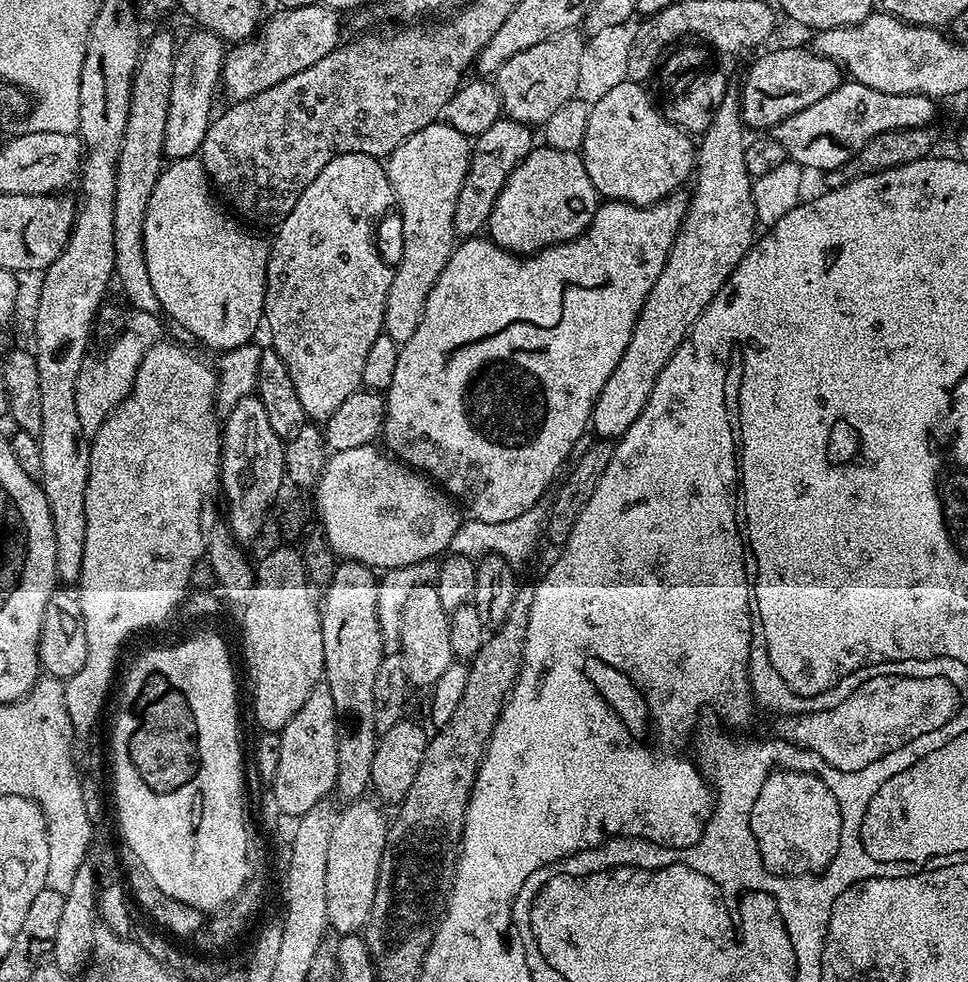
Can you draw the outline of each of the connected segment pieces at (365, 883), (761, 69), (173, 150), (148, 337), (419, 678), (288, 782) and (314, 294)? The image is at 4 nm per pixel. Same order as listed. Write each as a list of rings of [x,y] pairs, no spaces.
[[[368,799],[351,801],[337,815],[327,851],[326,910],[329,925],[340,934],[359,933],[372,916],[380,863],[388,845],[389,817],[384,817],[375,799]]]
[[[773,47],[769,51],[753,62],[744,80],[744,89],[738,92],[740,113],[744,115],[744,123],[749,129],[770,130],[778,122],[790,118],[790,114],[798,114],[798,110],[814,106],[814,102],[826,98],[826,94],[830,94],[842,82],[840,65],[835,60],[819,56],[811,47]]]
[[[196,26],[193,29],[193,32],[185,40],[179,41],[174,58],[174,78],[170,86],[170,110],[166,116],[166,142],[164,143],[164,155],[169,161],[181,160],[199,153],[202,138],[206,138],[206,130],[210,123],[210,117],[213,115],[212,99],[215,98],[216,92],[218,96],[218,85],[221,83],[224,71],[225,40],[205,28]]]
[[[133,311],[131,315],[127,317],[127,327],[119,333],[121,336],[105,350],[104,360],[96,360],[93,364],[92,361],[85,363],[80,369],[80,377],[76,383],[76,405],[85,433],[97,432],[108,415],[128,397],[142,358],[155,344],[161,343],[161,317],[157,313]]]
[[[434,586],[421,587],[405,606],[404,613],[400,615],[398,641],[404,647],[404,668],[413,689],[431,689],[454,662],[450,646],[451,625],[450,612],[443,608],[438,590]]]
[[[317,684],[310,698],[302,702],[302,710],[286,722],[279,732],[282,754],[276,777],[270,783],[272,796],[281,813],[301,817],[312,806],[333,795],[338,778],[338,738],[340,726],[336,718],[334,698],[330,698],[327,684]]]
[[[342,154],[326,166],[322,166],[322,174],[302,190],[302,198],[294,202],[294,210],[286,214],[286,218],[275,229],[276,237],[270,240],[268,250],[268,281],[264,291],[264,320],[266,321],[266,332],[272,335],[271,351],[276,352],[286,362],[286,370],[290,370],[290,378],[294,378],[294,390],[298,390],[298,399],[302,402],[302,410],[305,417],[312,422],[323,422],[350,398],[362,385],[362,366],[366,362],[366,353],[370,346],[374,346],[374,338],[382,335],[384,330],[384,311],[386,310],[386,298],[392,281],[393,265],[387,264],[380,257],[380,248],[376,245],[376,223],[388,212],[388,207],[394,204],[394,193],[392,183],[388,177],[387,167],[377,157],[370,154]]]

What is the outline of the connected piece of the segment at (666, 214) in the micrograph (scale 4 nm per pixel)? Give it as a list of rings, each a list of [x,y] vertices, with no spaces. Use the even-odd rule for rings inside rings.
[[[673,194],[667,200],[647,206],[627,204],[621,200],[601,203],[590,226],[582,235],[575,236],[564,244],[553,244],[551,248],[544,248],[526,257],[507,252],[490,238],[461,239],[453,248],[452,257],[446,262],[442,274],[436,279],[436,284],[426,298],[424,316],[418,322],[418,330],[414,330],[408,341],[400,345],[394,382],[390,382],[386,393],[383,447],[395,459],[431,478],[461,505],[464,503],[468,507],[467,515],[473,520],[510,522],[510,518],[518,518],[518,514],[526,514],[526,510],[541,503],[545,499],[544,491],[553,487],[554,481],[561,475],[560,467],[569,463],[570,457],[577,451],[576,443],[583,438],[584,431],[589,431],[592,411],[596,399],[602,394],[602,386],[606,386],[606,378],[614,374],[618,362],[622,362],[622,354],[626,354],[626,346],[630,346],[638,314],[650,290],[654,290],[654,282],[658,282],[662,266],[666,266],[666,258],[674,246],[674,238],[688,209],[688,200],[682,197],[683,195]]]

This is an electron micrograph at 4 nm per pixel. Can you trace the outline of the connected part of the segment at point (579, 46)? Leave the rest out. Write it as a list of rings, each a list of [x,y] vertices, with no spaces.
[[[573,30],[554,34],[546,42],[538,42],[538,46],[522,50],[522,54],[514,54],[514,58],[501,66],[494,77],[503,115],[529,126],[543,126],[558,106],[566,106],[566,102],[573,100],[579,86],[585,43],[585,33]]]

